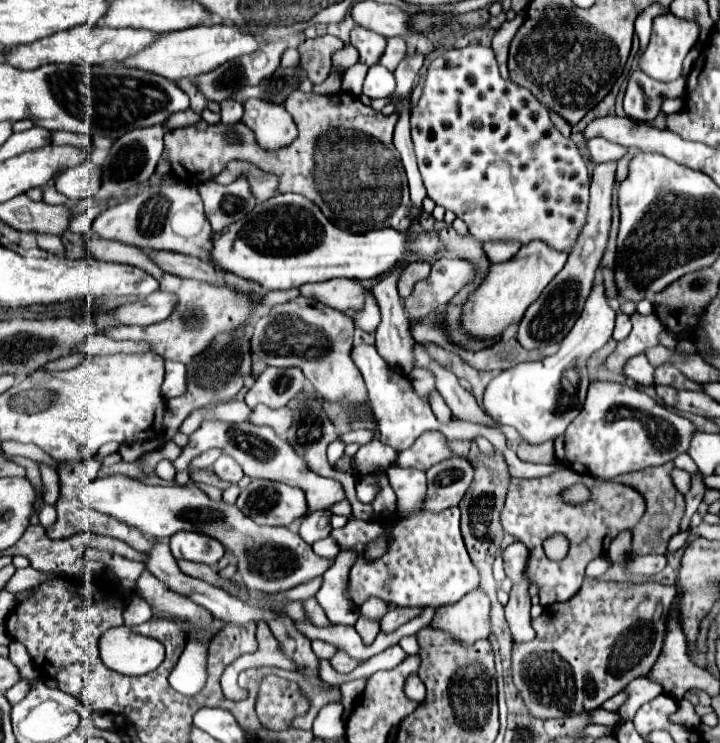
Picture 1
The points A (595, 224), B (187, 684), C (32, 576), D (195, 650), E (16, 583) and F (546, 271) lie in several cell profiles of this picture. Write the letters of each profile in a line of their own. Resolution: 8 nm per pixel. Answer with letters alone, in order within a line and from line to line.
A
B D
C E
F

